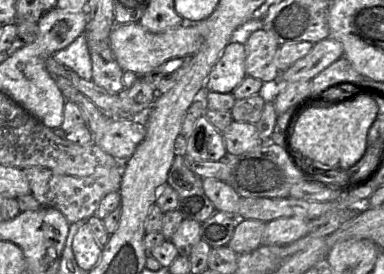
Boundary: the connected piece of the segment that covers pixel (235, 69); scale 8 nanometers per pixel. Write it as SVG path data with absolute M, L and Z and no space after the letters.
M231 41L210 72L205 88L207 91L230 94L246 76L245 43Z

